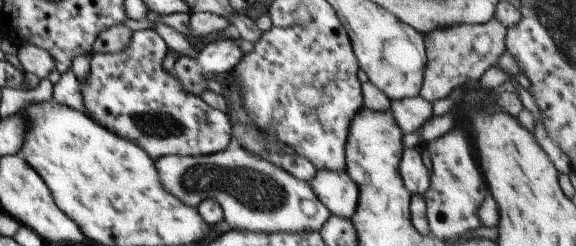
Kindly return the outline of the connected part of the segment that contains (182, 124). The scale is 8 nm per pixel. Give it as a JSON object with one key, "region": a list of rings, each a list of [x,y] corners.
{"region":[[[144,29],[132,32],[130,42],[121,51],[92,52],[88,76],[83,82],[79,81],[84,108],[100,126],[123,139],[138,144],[154,160],[168,155],[191,157],[211,155],[226,149],[232,140],[232,125],[229,116],[225,112],[208,106],[200,96],[186,91],[175,73],[164,70],[163,62],[169,48],[170,46],[156,31]]]}

